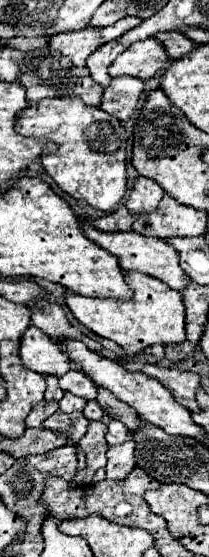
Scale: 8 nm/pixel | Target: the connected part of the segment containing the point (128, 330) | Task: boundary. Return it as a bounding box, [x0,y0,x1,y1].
[64,272,186,356]

